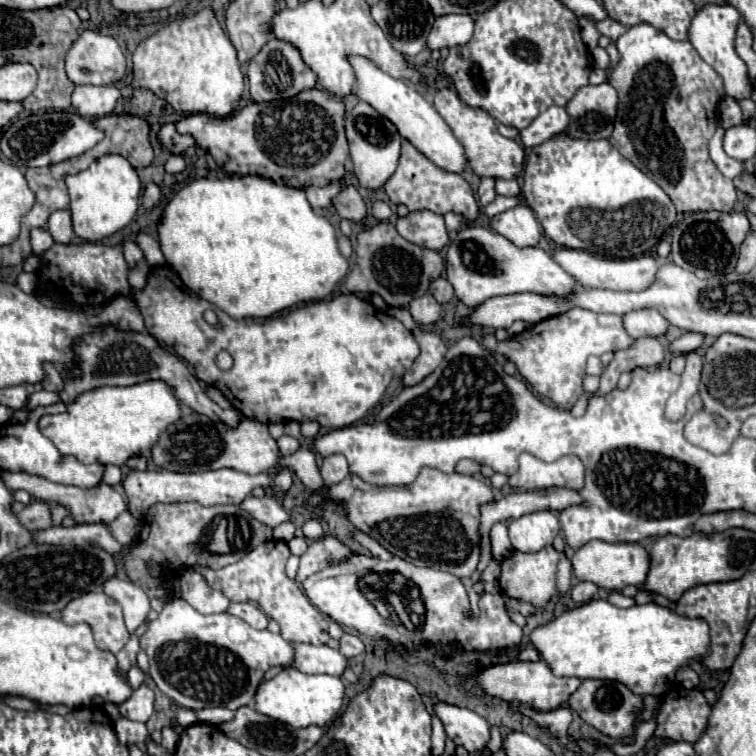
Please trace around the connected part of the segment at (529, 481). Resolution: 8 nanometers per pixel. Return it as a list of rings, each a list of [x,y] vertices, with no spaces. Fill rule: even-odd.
[[[522,453],[520,469],[510,477],[508,485],[520,491],[536,491],[548,487],[568,487],[580,491],[584,487],[584,465],[574,455],[546,463],[530,453]]]

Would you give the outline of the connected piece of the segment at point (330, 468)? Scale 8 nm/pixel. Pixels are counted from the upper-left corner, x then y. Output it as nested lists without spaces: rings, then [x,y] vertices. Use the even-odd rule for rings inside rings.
[[[330,455],[328,459],[324,459],[322,467],[320,467],[320,473],[322,473],[322,479],[326,485],[334,485],[334,483],[340,483],[348,473],[348,461],[344,455]]]

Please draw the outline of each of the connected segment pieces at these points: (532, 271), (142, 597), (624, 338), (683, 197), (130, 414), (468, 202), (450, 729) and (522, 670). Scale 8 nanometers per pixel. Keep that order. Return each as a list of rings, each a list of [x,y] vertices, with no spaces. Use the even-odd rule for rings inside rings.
[[[484,227],[462,229],[456,239],[452,239],[446,255],[446,279],[454,287],[456,297],[470,309],[482,301],[498,295],[514,293],[538,293],[544,297],[570,297],[582,285],[560,265],[554,257],[540,247],[516,247],[498,233],[492,233]]]
[[[112,577],[104,583],[104,593],[112,599],[116,599],[124,611],[124,621],[130,633],[136,631],[136,627],[146,619],[150,611],[150,601],[144,589],[140,589],[130,579]]]
[[[582,309],[570,317],[568,313],[548,317],[534,327],[514,335],[508,341],[496,341],[494,335],[484,337],[484,347],[502,353],[506,359],[516,363],[520,375],[538,391],[542,397],[550,399],[558,407],[570,409],[578,397],[582,395],[582,379],[584,379],[584,365],[588,355],[602,355],[606,351],[620,351],[628,349],[634,343],[628,337],[622,315],[608,315],[608,313],[594,313]]]
[[[648,23],[630,27],[622,37],[618,37],[616,47],[622,55],[622,61],[608,77],[608,83],[618,91],[620,101],[610,143],[642,173],[656,181],[668,193],[680,213],[710,209],[732,211],[736,203],[736,189],[732,181],[724,179],[724,175],[718,171],[708,155],[708,139],[720,125],[716,115],[716,107],[724,97],[720,75],[706,61],[700,59],[700,55],[688,41],[672,41],[664,31]]]
[[[144,381],[140,385],[130,387],[100,387],[86,391],[76,397],[72,405],[68,405],[66,413],[60,415],[44,415],[40,419],[40,431],[58,447],[62,455],[72,455],[82,463],[102,463],[102,465],[118,465],[124,467],[130,455],[146,455],[152,451],[152,445],[160,439],[160,433],[168,429],[172,421],[182,417],[180,401],[174,389],[164,381]]]
[[[402,141],[402,153],[394,175],[386,181],[384,191],[388,199],[396,205],[406,205],[410,211],[428,209],[436,215],[444,215],[448,211],[460,213],[464,217],[472,217],[476,213],[476,201],[472,195],[472,187],[458,173],[444,173],[436,167],[428,157],[424,157],[410,141]]]
[[[438,703],[434,711],[444,723],[446,735],[454,739],[456,745],[462,745],[468,753],[482,753],[488,747],[490,725],[484,717],[476,715],[470,709],[446,703]]]
[[[506,661],[496,663],[488,667],[480,667],[476,671],[476,683],[480,689],[490,695],[498,697],[502,701],[518,701],[524,703],[536,711],[552,711],[558,709],[562,703],[568,701],[568,697],[578,689],[580,679],[576,677],[556,677],[550,667],[544,661]]]

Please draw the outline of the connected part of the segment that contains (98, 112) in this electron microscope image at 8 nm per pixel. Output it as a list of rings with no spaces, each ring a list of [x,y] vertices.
[[[78,85],[72,93],[72,105],[78,115],[84,119],[96,119],[114,113],[118,99],[122,97],[120,89],[114,85],[94,87],[94,85]]]

